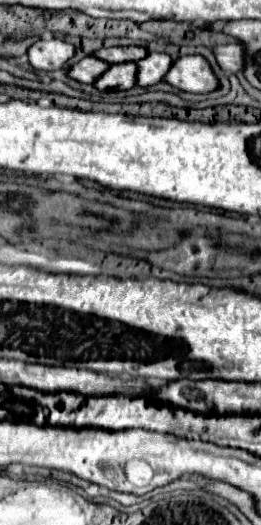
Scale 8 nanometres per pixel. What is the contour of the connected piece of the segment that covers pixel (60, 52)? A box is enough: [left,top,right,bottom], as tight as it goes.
[28,38,74,70]

